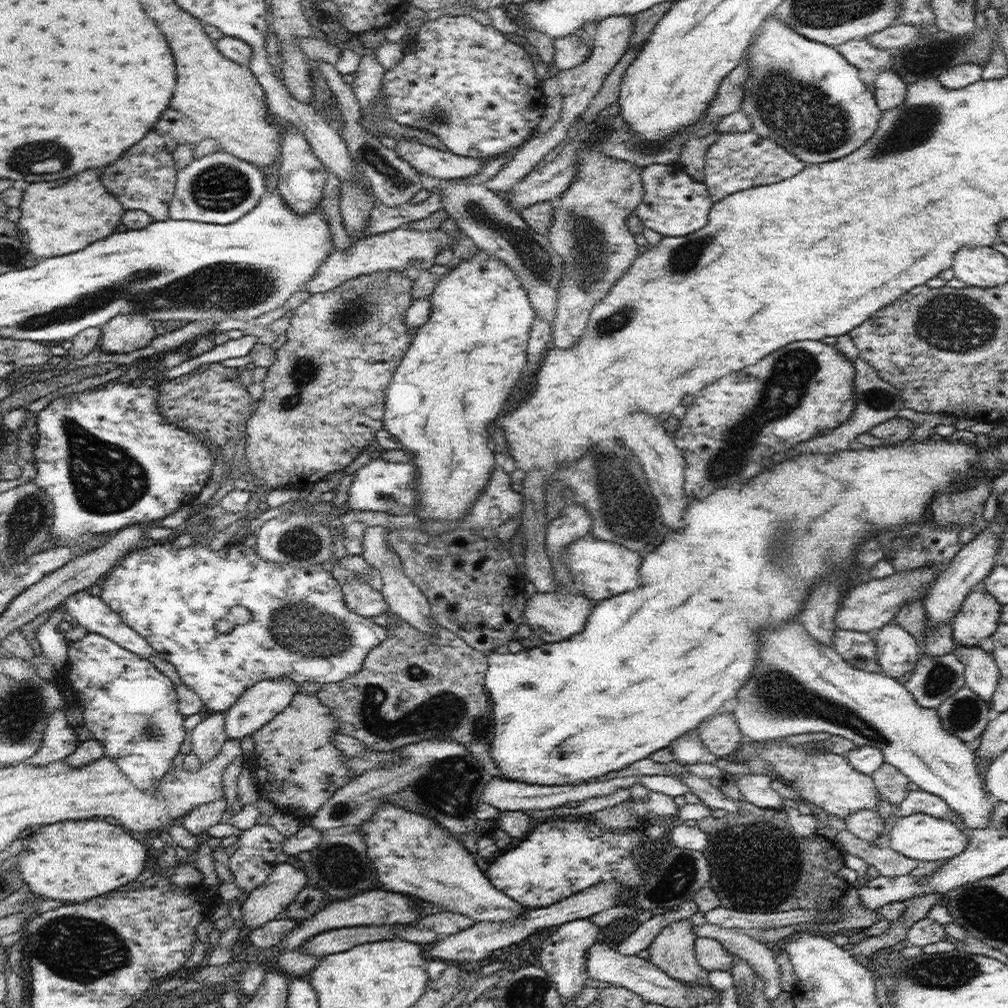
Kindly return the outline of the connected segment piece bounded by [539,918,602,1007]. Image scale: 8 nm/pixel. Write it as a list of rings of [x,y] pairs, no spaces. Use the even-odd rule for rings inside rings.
[[[576,919],[561,924],[551,937],[544,940],[542,952],[540,952],[540,966],[554,982],[556,990],[560,993],[562,1006],[577,997],[583,990],[586,980],[589,978],[586,968],[586,951],[597,942],[600,927],[592,923],[590,919]]]

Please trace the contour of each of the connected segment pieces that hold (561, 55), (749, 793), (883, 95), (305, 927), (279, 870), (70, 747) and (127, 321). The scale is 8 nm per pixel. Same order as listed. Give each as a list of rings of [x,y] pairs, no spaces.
[[[572,34],[564,38],[555,38],[554,69],[568,70],[582,64],[591,56],[591,48],[582,36]]]
[[[749,773],[739,778],[735,783],[738,785],[743,798],[754,806],[764,809],[784,809],[785,798],[771,787],[772,778],[768,775]]]
[[[886,69],[876,75],[874,83],[875,99],[880,110],[885,111],[904,102],[907,93],[906,81],[894,70]]]
[[[372,890],[370,894],[360,894],[354,896],[354,900],[346,900],[346,902],[334,902],[328,908],[323,906],[320,911],[314,913],[311,917],[304,920],[298,920],[297,928],[284,941],[278,945],[278,948],[296,949],[304,944],[306,940],[310,940],[313,936],[323,933],[330,928],[344,928],[344,926],[362,926],[362,924],[410,924],[414,918],[420,916],[420,910],[414,908],[416,900],[406,898],[404,894],[398,892],[390,892],[390,890]]]
[[[284,862],[275,864],[270,876],[241,904],[242,922],[248,928],[264,926],[269,920],[282,916],[288,905],[307,886],[307,872]]]
[[[56,709],[54,714],[49,716],[42,746],[33,757],[27,758],[27,762],[34,766],[46,766],[57,760],[65,760],[77,750],[80,742],[75,728],[66,720],[65,709]]]
[[[118,314],[102,327],[98,345],[105,352],[120,354],[148,346],[155,338],[155,321],[145,314]]]

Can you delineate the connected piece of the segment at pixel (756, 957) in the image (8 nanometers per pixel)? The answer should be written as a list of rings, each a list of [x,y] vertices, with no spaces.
[[[709,922],[704,925],[693,925],[698,937],[714,938],[718,940],[726,951],[733,956],[746,960],[755,976],[760,976],[764,980],[764,992],[770,1004],[782,992],[780,989],[780,968],[776,963],[776,958],[783,951],[777,943],[762,944],[746,934],[742,934],[740,929],[722,928]]]

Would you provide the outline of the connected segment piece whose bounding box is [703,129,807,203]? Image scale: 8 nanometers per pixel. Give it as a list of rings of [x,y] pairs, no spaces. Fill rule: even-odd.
[[[753,129],[748,132],[722,132],[718,140],[709,146],[703,183],[715,203],[734,192],[782,182],[796,176],[806,165],[807,163],[802,162],[802,159],[794,156],[789,150],[769,138],[762,138]]]

